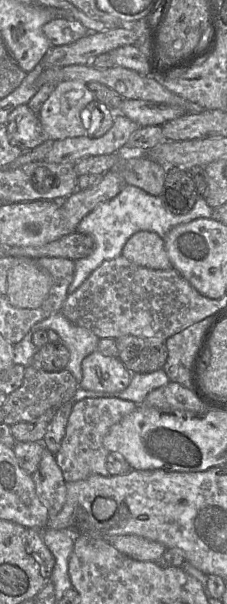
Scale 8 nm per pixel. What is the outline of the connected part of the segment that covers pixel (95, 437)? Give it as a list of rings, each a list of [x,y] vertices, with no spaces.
[[[116,397],[84,398],[75,403],[66,425],[61,447],[55,454],[66,483],[84,480],[92,475],[110,476],[106,468],[109,451],[104,447],[103,440],[111,427],[132,413],[137,406],[132,401]]]

